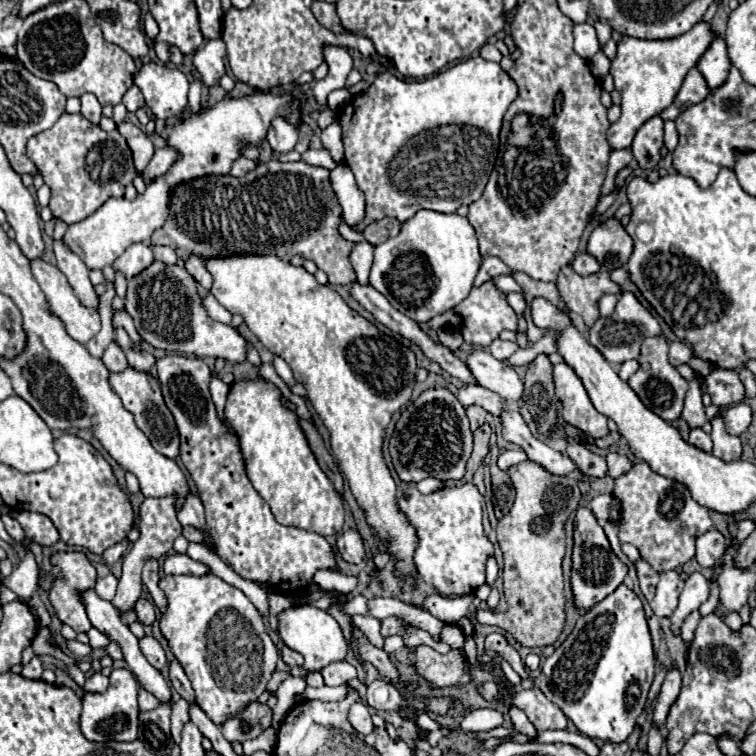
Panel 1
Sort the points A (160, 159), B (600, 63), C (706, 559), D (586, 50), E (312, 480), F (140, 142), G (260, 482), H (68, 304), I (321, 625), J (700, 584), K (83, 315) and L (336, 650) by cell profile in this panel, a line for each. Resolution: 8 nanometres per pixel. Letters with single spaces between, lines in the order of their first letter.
A
B
C
D
E G
F
H K
I L
J

